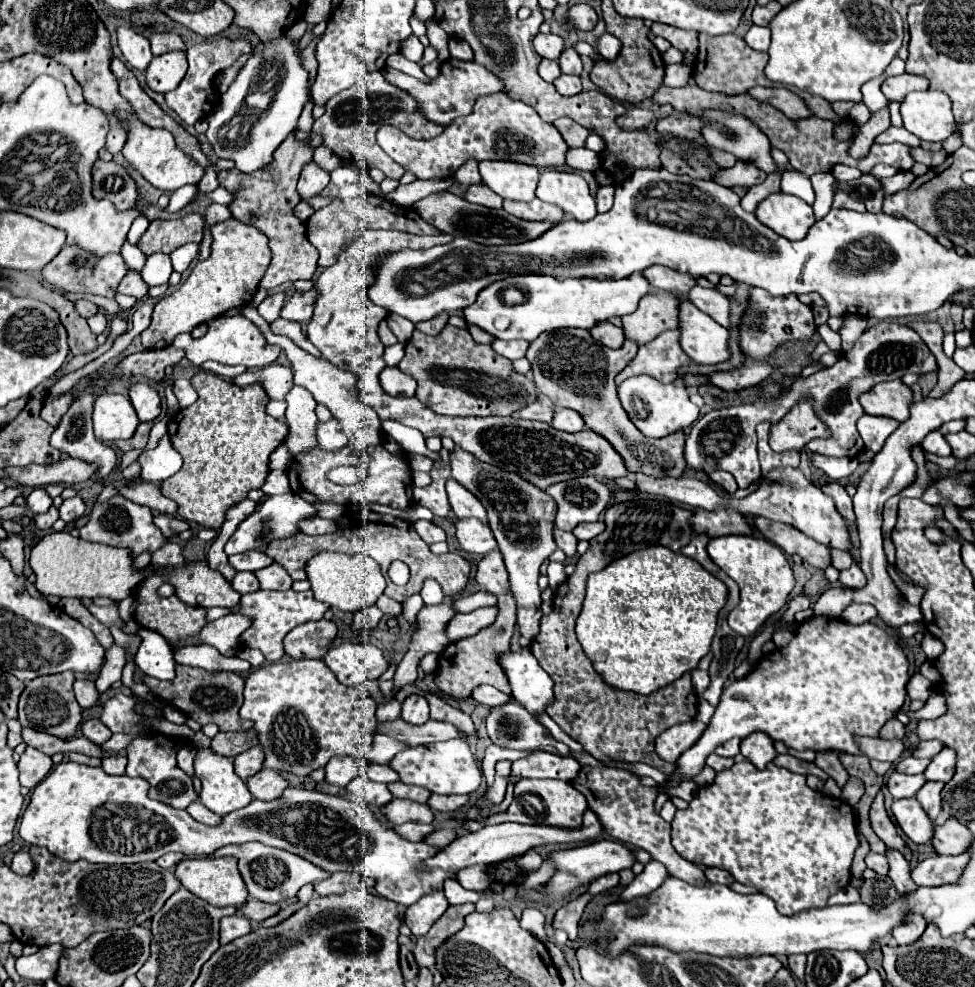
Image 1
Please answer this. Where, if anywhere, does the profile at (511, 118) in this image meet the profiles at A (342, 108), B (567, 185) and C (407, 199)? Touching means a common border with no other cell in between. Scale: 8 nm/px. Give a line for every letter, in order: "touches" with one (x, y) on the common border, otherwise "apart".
A: touches (406, 135)
B: touches (552, 167)
C: touches (435, 178)

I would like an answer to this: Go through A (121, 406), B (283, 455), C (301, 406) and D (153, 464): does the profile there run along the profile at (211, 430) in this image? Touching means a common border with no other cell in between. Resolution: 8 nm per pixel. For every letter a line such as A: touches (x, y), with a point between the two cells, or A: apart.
A: apart
B: touches (271, 453)
C: touches (288, 429)
D: touches (178, 453)

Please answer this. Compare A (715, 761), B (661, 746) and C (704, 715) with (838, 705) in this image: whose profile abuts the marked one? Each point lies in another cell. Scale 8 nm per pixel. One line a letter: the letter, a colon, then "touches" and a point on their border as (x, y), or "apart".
A: touches (706, 758)
B: touches (691, 745)
C: touches (712, 716)

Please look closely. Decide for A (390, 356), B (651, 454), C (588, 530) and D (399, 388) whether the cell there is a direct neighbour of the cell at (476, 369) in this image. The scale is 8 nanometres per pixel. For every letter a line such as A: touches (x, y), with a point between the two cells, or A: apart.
A: touches (403, 355)
B: touches (534, 383)
C: apart
D: touches (409, 376)

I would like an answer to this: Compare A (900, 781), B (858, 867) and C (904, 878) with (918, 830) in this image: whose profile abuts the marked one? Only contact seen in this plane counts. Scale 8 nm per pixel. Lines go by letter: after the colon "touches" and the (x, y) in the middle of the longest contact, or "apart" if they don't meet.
A: touches (904, 798)
B: apart
C: apart

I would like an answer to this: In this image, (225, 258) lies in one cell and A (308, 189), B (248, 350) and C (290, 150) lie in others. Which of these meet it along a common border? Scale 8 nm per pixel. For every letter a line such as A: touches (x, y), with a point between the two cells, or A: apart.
A: apart
B: touches (178, 334)
C: touches (267, 242)

